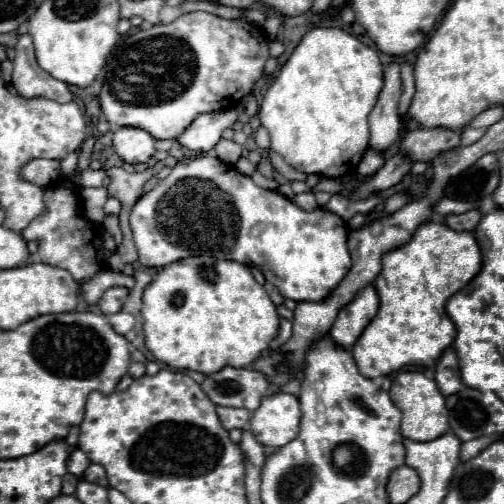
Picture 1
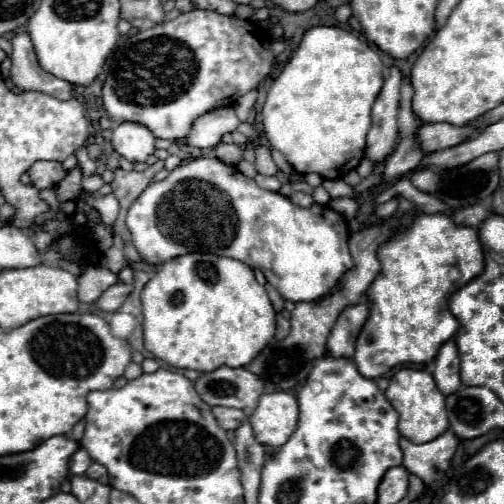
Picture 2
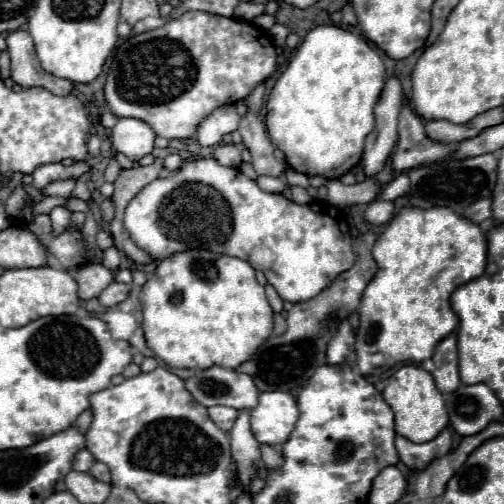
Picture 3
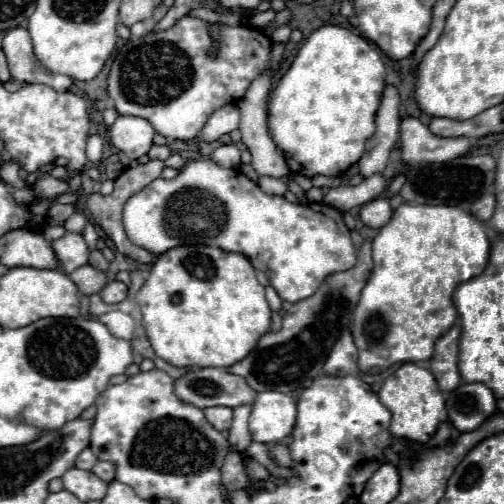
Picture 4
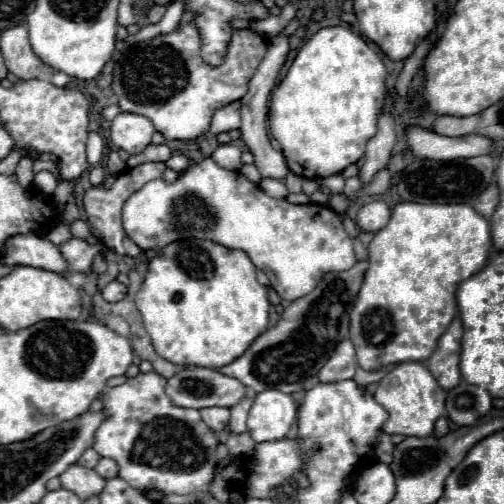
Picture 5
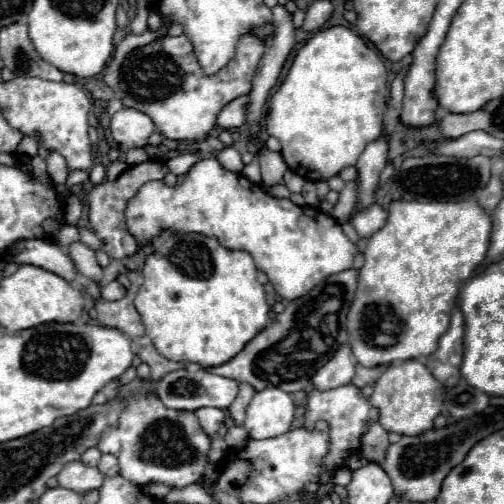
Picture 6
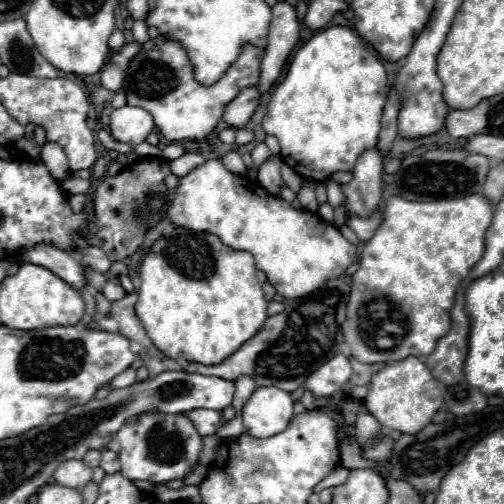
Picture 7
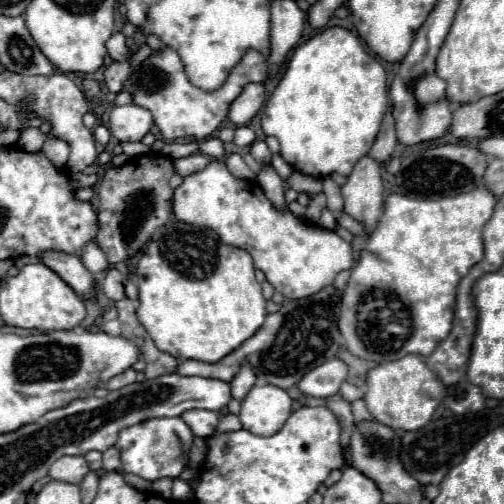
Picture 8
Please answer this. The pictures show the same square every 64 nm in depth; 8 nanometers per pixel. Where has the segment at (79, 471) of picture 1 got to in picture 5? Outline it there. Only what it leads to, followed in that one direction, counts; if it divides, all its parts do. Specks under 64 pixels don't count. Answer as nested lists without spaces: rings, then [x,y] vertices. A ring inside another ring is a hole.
[[[88,448],[88,450],[80,456],[78,464],[84,466],[84,468],[94,468],[94,466],[98,464],[98,460],[100,460],[100,454],[98,454],[94,448]]]

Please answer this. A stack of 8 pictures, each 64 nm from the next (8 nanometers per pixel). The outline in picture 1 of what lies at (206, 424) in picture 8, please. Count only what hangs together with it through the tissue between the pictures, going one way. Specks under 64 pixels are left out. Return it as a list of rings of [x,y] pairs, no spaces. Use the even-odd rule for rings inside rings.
[[[220,406],[216,408],[216,414],[226,430],[246,428],[246,424],[250,422],[250,416],[252,416],[252,412],[248,412],[244,408],[220,408]]]

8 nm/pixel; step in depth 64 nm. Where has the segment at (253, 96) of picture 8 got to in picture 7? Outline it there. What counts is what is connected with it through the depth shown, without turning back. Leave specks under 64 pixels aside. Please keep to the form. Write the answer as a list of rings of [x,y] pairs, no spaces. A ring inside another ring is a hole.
[[[256,86],[244,88],[228,106],[224,112],[224,122],[232,128],[242,128],[252,118],[256,106],[260,104],[260,92],[256,92]]]

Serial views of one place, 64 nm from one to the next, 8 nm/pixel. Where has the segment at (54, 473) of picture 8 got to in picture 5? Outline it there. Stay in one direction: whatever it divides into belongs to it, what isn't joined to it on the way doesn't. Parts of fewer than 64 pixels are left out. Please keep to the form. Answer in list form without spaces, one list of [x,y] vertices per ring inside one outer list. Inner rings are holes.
[[[80,464],[68,466],[68,470],[60,474],[60,482],[62,488],[74,492],[82,500],[90,496],[98,496],[104,490],[104,478],[96,470],[84,468]]]

